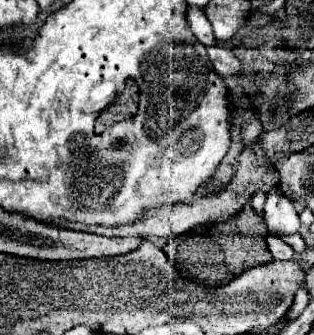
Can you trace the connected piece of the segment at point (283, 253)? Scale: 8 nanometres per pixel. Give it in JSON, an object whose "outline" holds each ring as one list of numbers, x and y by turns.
{"outline":[[269,234,265,240,267,240,267,248,273,260,293,260,293,250,281,238,275,238]]}

